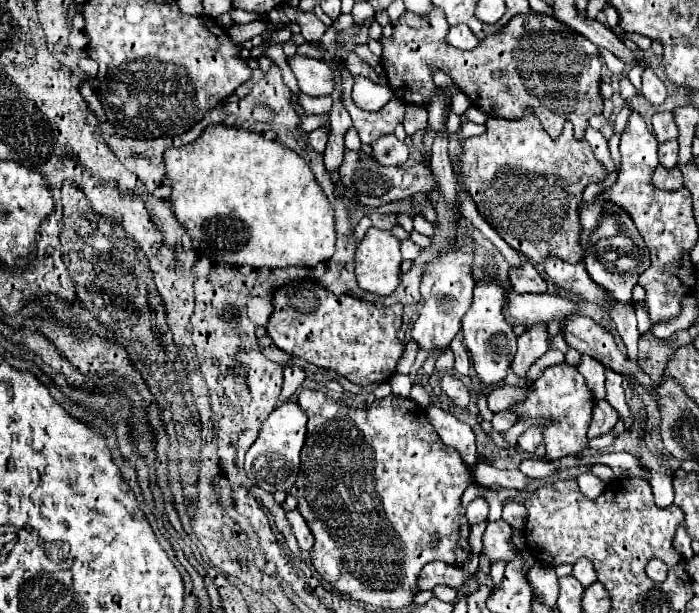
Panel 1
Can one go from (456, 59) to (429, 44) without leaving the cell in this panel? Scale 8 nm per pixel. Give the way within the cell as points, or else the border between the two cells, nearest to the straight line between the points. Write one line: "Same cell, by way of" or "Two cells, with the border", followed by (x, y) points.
Same cell, by way of (429, 50)

